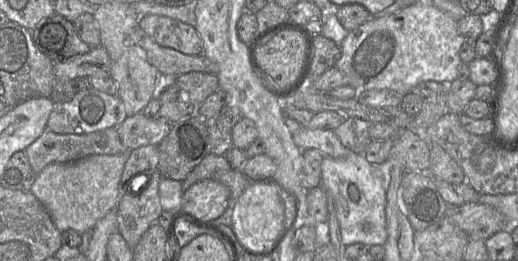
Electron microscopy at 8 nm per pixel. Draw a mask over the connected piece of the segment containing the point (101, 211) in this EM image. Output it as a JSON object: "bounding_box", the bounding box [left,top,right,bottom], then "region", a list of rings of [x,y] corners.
{"bounding_box":[30,152,129,234],"region":[[[129,152],[117,155],[90,155],[70,163],[52,163],[37,176],[30,192],[49,212],[53,224],[60,231],[74,230],[80,234],[90,231],[94,225],[113,209],[120,199],[120,179]]]}

